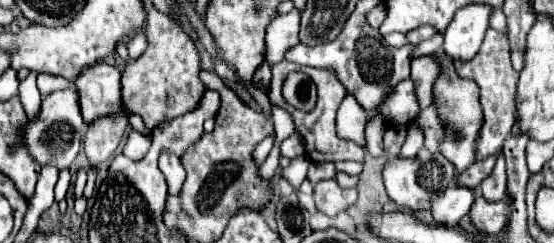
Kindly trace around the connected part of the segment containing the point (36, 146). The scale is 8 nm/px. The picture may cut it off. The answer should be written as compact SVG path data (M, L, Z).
M73 86L67 90L53 92L41 100L39 114L35 120L29 120L29 128L25 128L25 148L29 148L29 154L41 164L41 166L55 166L57 170L69 170L79 146L81 146L81 136L85 130L85 122L81 118L79 102L77 102L77 92Z

